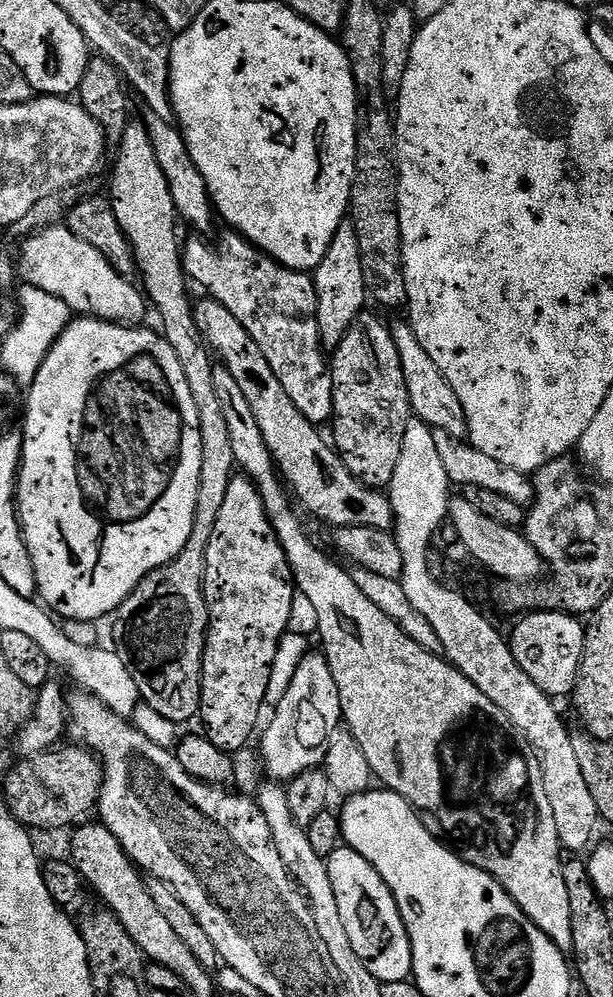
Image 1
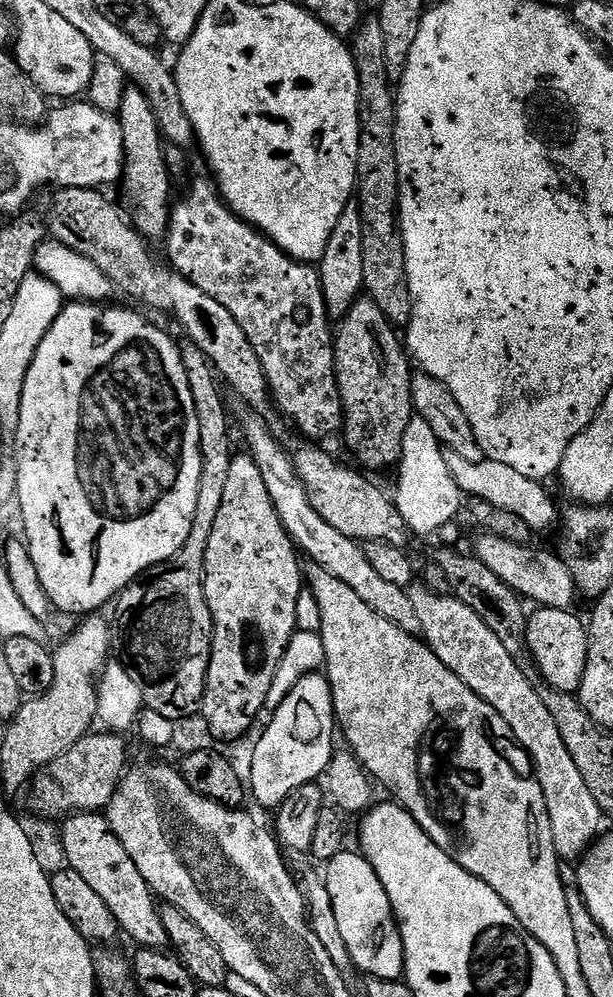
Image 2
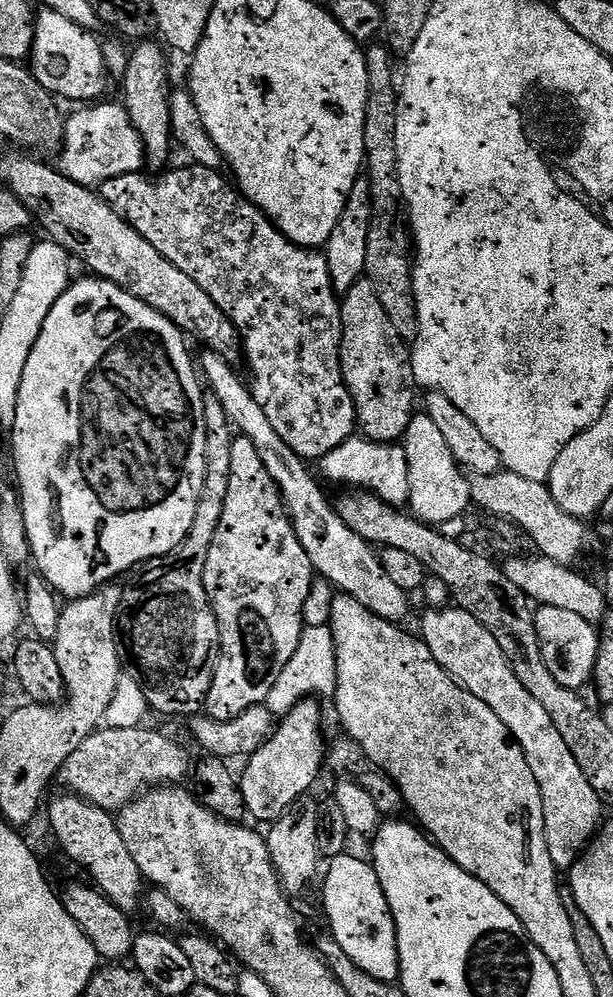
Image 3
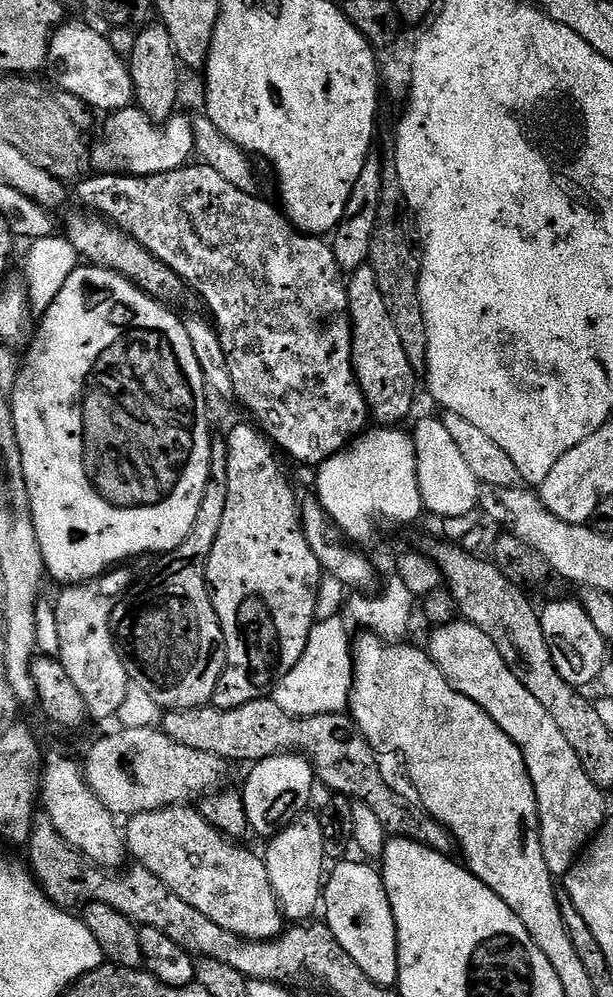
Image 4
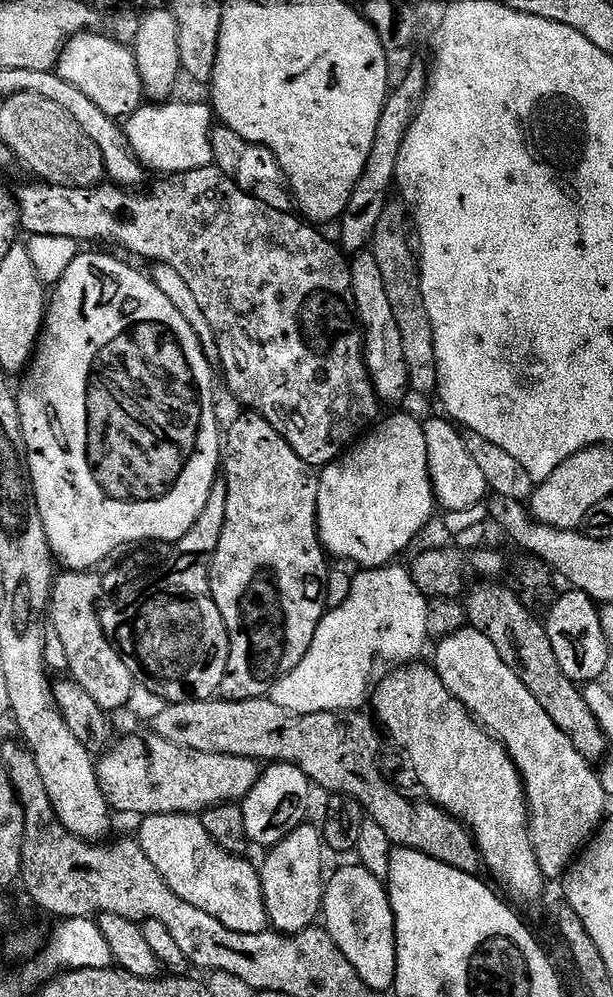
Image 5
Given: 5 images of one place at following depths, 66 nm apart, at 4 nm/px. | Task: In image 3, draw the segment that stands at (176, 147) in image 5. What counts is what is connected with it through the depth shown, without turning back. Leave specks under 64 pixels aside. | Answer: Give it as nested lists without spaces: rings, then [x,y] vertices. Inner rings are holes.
[[[96,102],[84,106],[81,112],[67,117],[64,125],[64,142],[59,149],[58,167],[66,178],[79,184],[99,186],[110,178],[139,172],[145,167],[144,143],[130,120],[123,103]]]

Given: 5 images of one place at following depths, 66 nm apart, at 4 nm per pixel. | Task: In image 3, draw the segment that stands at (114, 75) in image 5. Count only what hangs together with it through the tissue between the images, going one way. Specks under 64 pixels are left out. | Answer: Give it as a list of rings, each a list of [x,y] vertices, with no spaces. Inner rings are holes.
[[[44,10],[36,17],[36,33],[32,43],[30,71],[53,96],[64,100],[96,102],[108,88],[110,76],[105,71],[101,41],[91,31],[70,22],[62,14]]]

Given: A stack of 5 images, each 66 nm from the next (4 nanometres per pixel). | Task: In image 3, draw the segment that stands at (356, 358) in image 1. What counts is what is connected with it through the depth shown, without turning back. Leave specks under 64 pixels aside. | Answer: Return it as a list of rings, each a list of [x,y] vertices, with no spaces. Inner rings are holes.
[[[366,278],[359,280],[349,292],[343,293],[340,313],[342,378],[356,407],[359,431],[376,444],[403,441],[417,411],[418,385],[414,378],[409,345],[400,337],[398,330],[394,330],[394,322],[390,322],[390,314],[386,314],[386,306],[382,306],[378,290],[374,290],[374,282]]]

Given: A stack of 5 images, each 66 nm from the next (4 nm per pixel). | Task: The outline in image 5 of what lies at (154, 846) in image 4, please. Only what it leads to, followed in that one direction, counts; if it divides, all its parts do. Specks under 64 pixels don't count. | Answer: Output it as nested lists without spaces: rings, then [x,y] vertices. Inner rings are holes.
[[[158,814],[143,817],[139,824],[138,839],[142,850],[146,850],[146,858],[154,862],[154,870],[162,874],[166,886],[180,900],[198,906],[198,910],[206,910],[210,918],[218,918],[222,926],[235,932],[258,934],[269,927],[257,865],[247,864],[247,859],[231,856],[219,848],[210,834],[206,834],[199,815]]]

